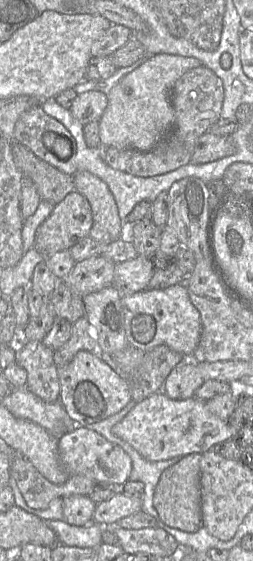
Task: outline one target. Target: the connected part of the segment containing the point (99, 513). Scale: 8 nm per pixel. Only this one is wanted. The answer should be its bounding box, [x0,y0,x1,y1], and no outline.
[93,491,142,525]

